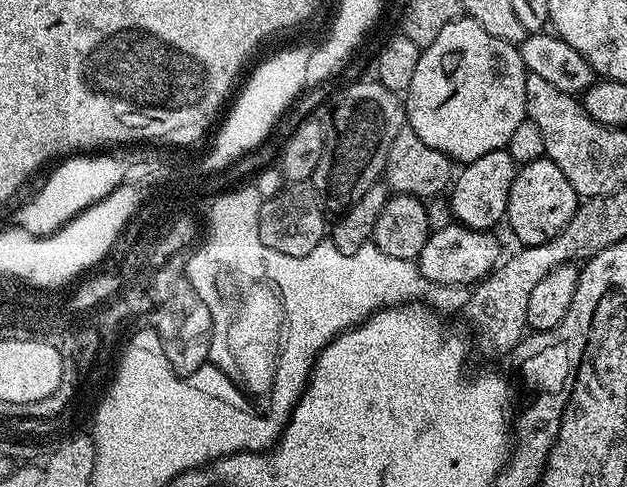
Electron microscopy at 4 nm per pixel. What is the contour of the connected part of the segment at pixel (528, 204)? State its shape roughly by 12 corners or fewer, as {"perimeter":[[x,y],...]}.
{"perimeter":[[549,159],[516,171],[505,224],[544,244],[581,197]]}

